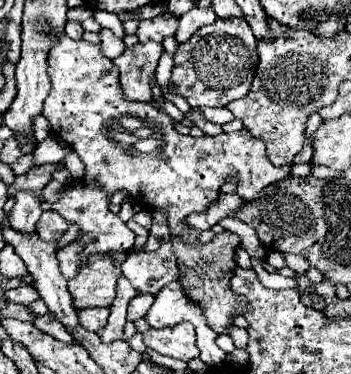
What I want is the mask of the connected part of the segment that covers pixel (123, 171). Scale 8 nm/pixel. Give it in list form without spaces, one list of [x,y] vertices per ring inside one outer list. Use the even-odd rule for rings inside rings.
[[[58,33],[58,41],[54,41],[48,53],[48,75],[52,79],[52,89],[44,101],[42,115],[50,121],[52,131],[62,141],[66,141],[84,163],[84,177],[82,177],[84,185],[64,187],[60,199],[52,203],[52,211],[60,213],[70,225],[76,223],[80,227],[80,235],[76,239],[78,243],[82,243],[82,251],[78,255],[80,265],[84,265],[90,257],[90,235],[94,235],[94,229],[104,229],[104,219],[88,219],[88,215],[102,215],[104,199],[112,197],[116,191],[128,191],[130,197],[142,207],[164,209],[168,213],[168,225],[172,233],[180,235],[186,243],[198,243],[196,229],[186,227],[184,221],[190,213],[208,211],[208,205],[212,205],[218,199],[220,187],[227,179],[238,182],[236,193],[240,197],[245,201],[254,201],[258,199],[264,187],[290,175],[292,165],[274,167],[266,157],[264,141],[252,137],[252,133],[248,133],[246,129],[234,133],[220,133],[216,137],[196,139],[190,135],[180,135],[174,129],[174,119],[154,109],[150,103],[126,101],[118,81],[118,67],[108,57],[102,55],[98,45],[92,45],[84,39],[74,41],[66,37],[66,33]]]

